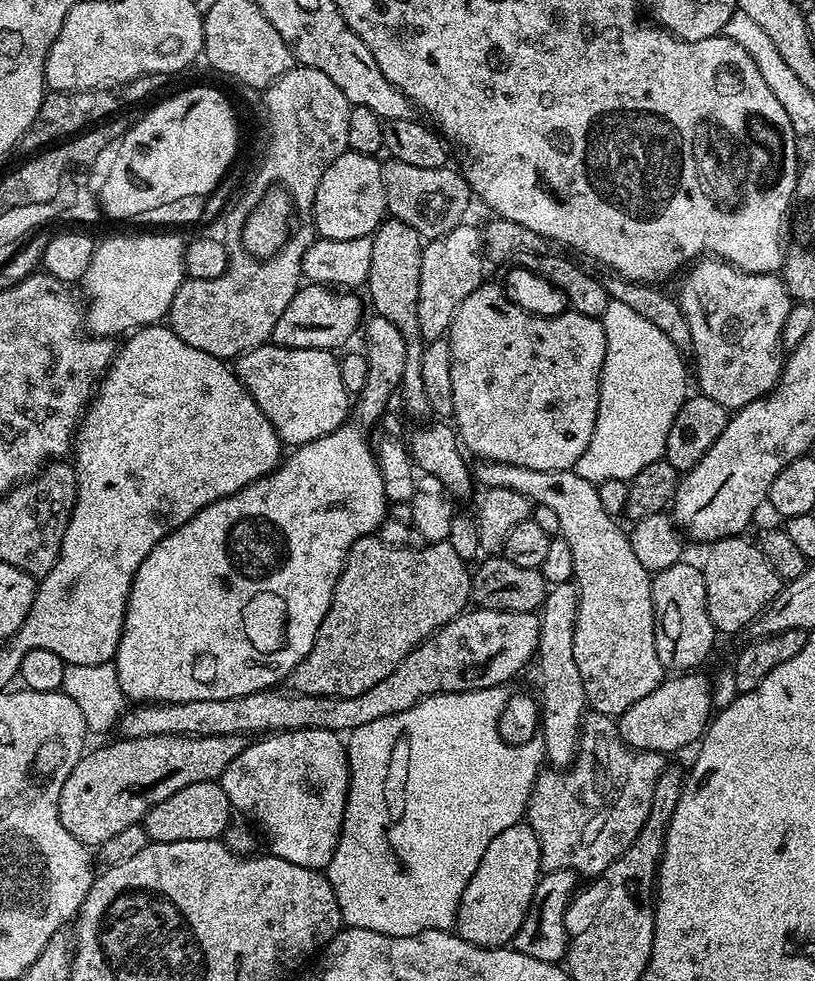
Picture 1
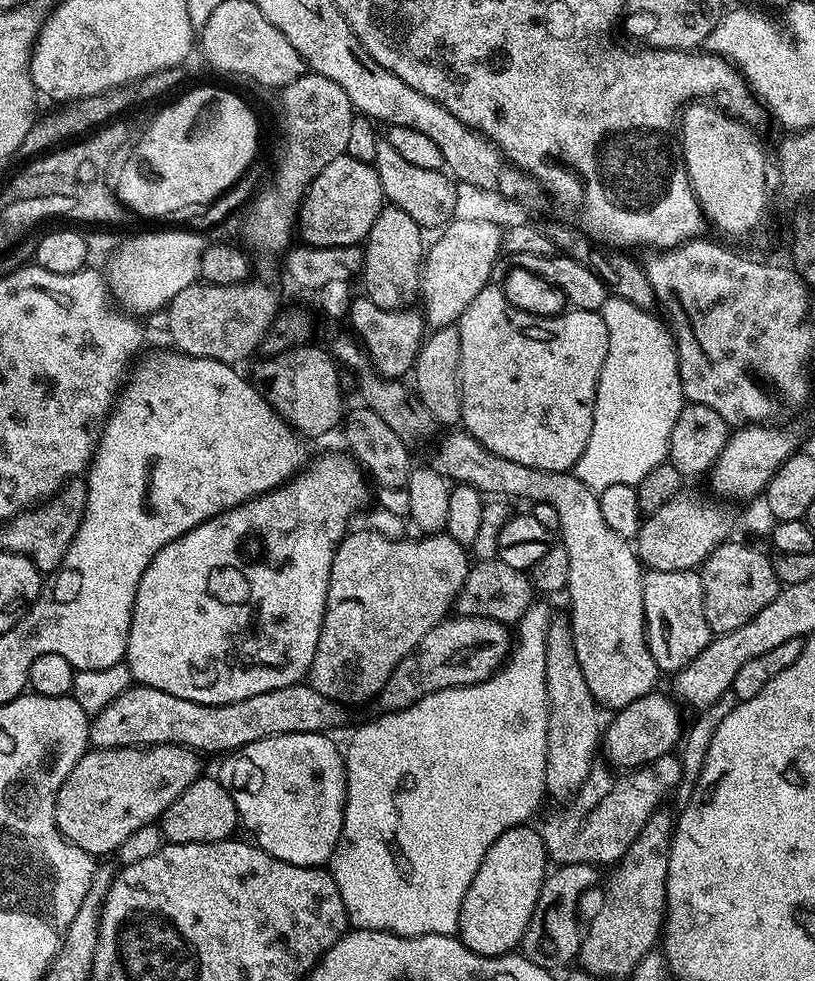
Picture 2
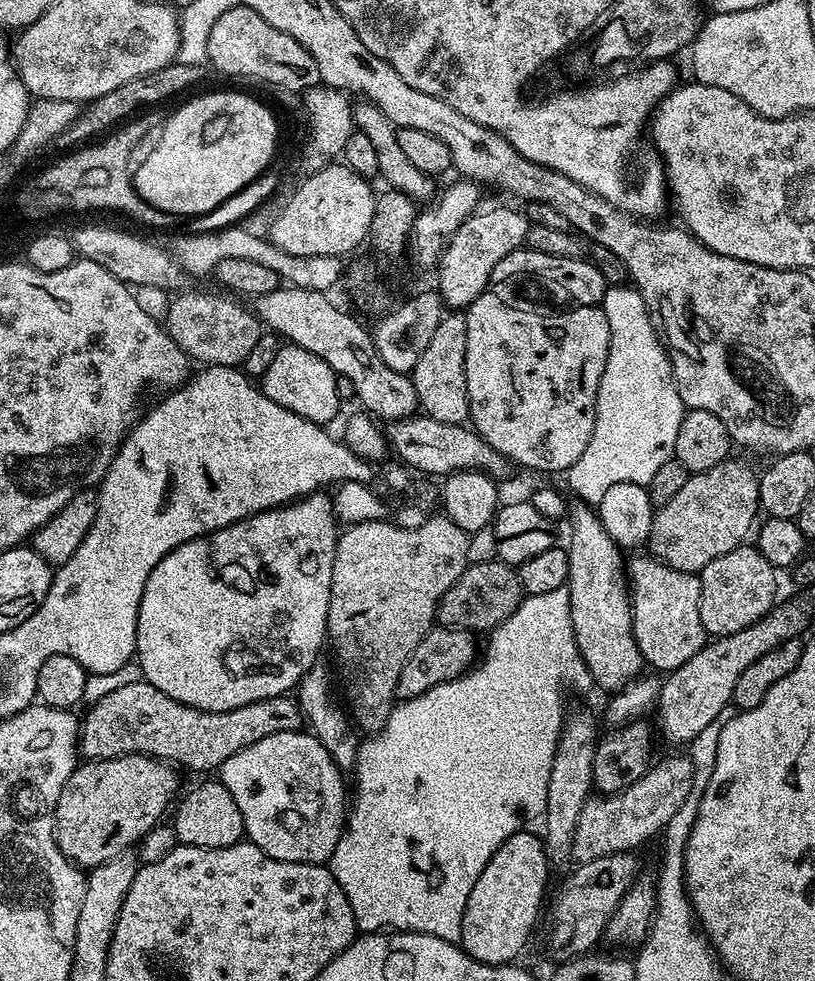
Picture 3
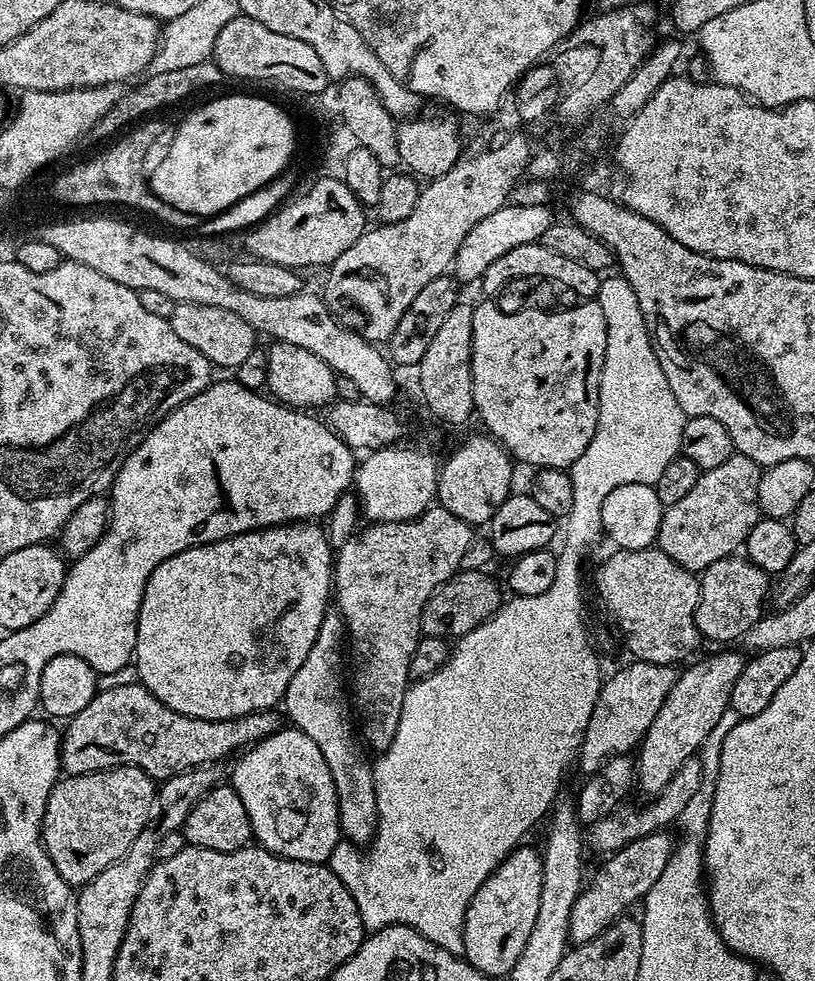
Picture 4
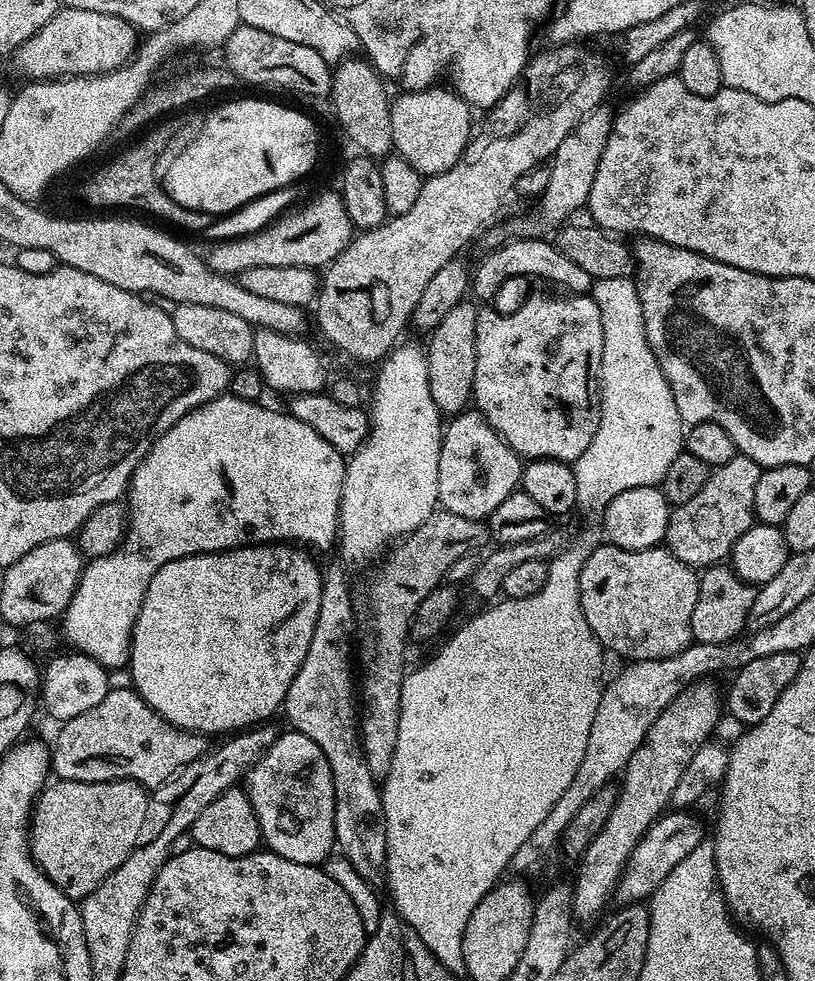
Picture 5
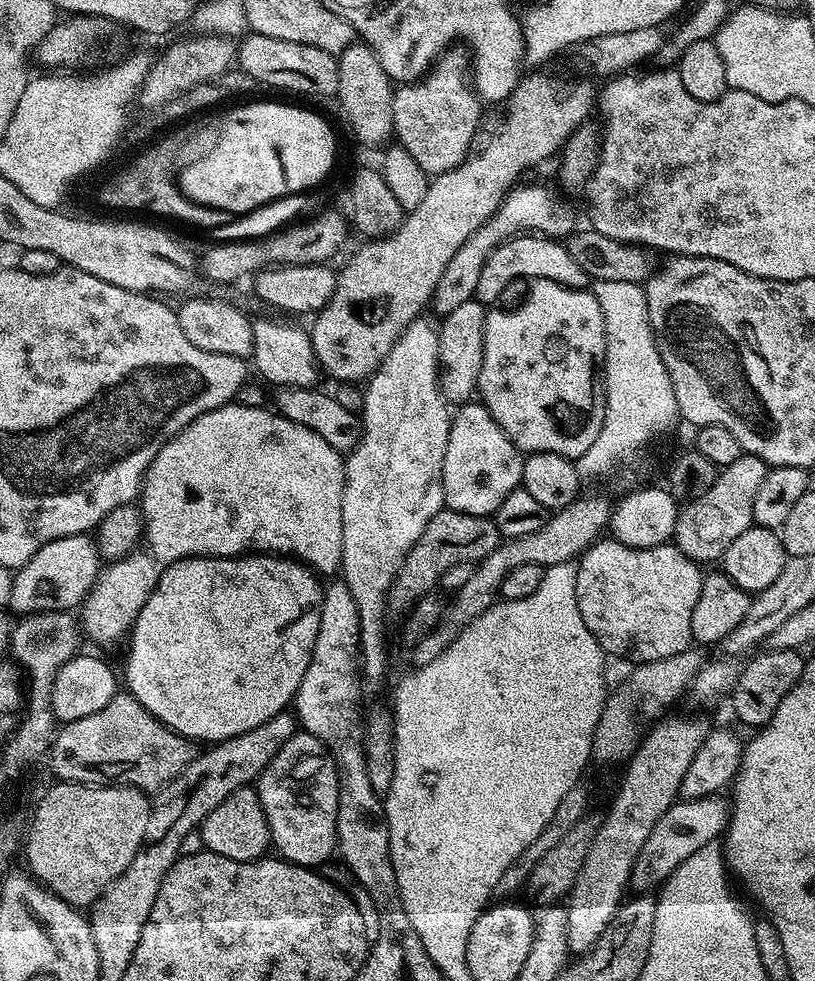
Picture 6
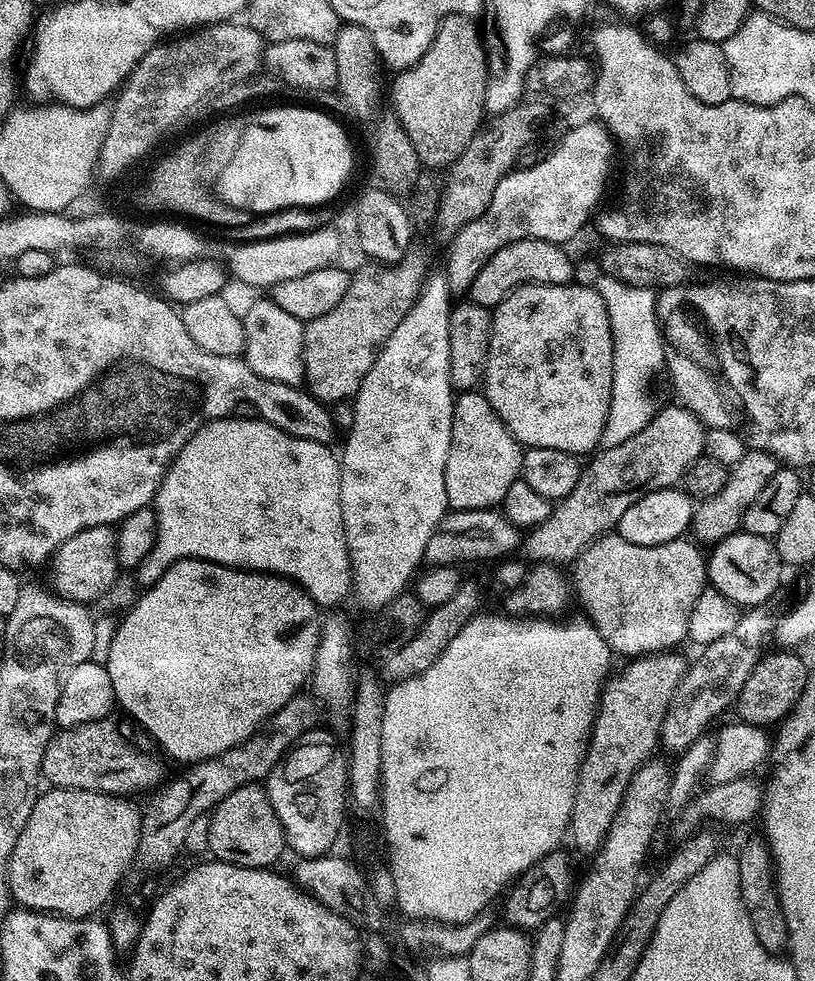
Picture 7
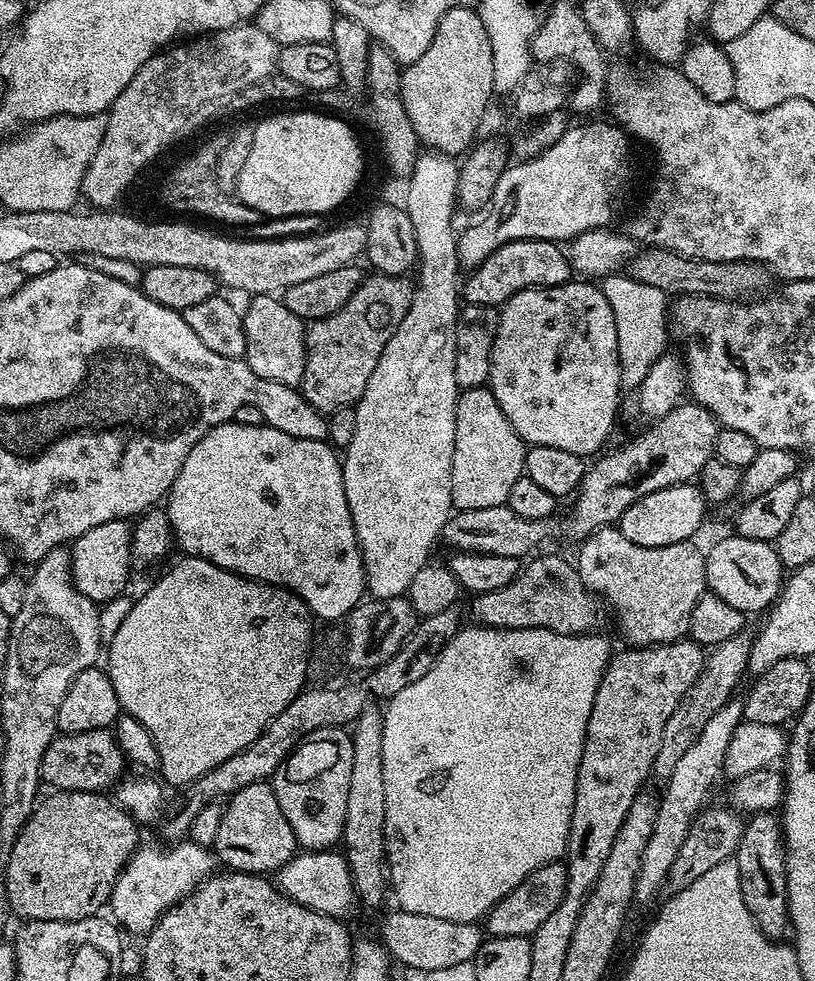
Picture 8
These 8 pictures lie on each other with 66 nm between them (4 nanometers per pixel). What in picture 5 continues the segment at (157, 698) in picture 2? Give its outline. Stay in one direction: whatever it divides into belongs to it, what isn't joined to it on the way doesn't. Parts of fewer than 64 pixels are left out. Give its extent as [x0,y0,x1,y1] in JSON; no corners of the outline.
[50,688,209,790]

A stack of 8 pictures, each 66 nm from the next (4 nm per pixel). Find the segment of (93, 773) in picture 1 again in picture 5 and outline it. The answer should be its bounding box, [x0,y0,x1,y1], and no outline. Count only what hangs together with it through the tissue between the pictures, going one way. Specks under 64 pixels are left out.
[30,778,148,902]

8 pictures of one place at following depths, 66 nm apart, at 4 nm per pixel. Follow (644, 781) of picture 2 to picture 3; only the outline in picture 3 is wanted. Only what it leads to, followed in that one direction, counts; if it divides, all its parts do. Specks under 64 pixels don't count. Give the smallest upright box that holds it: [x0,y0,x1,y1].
[572,754,694,862]

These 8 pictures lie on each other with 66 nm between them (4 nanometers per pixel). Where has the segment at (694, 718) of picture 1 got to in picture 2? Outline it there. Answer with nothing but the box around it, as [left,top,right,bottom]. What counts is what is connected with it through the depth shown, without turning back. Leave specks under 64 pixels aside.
[602,690,682,770]

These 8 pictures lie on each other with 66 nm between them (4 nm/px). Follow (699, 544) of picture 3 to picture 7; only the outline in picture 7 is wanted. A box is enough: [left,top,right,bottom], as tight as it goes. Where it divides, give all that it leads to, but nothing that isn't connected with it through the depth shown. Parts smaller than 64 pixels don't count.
[691,448,778,546]

